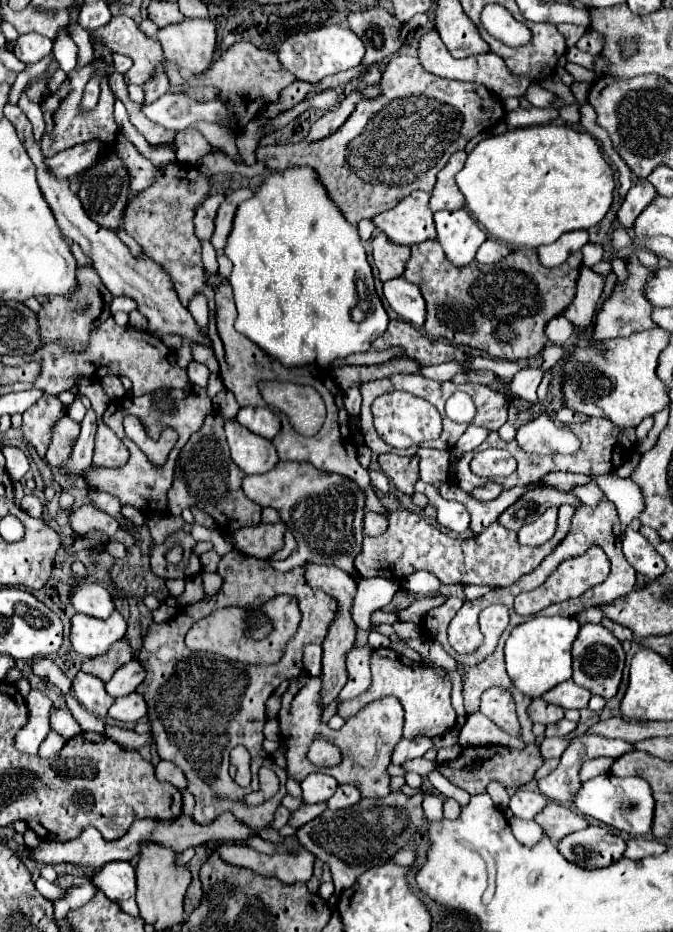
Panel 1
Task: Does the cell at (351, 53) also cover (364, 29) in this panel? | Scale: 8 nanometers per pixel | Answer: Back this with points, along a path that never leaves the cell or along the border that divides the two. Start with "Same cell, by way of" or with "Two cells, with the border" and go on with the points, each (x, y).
Two cells, with the border (318, 84), (327, 76), (349, 71), (353, 67), (357, 67), (364, 58), (366, 53), (365, 44), (351, 31), (351, 28), (345, 25)

